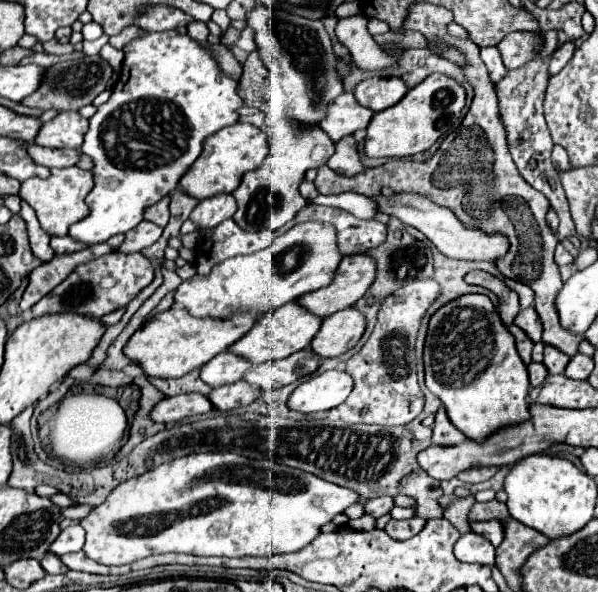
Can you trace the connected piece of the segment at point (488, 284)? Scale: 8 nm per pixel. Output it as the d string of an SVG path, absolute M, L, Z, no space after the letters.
M469 272L465 276L467 284L477 284L487 288L489 292L493 292L499 298L499 314L501 314L501 322L505 322L505 326L511 326L517 312L519 312L519 298L513 290L509 290L499 278L487 274L487 272Z

